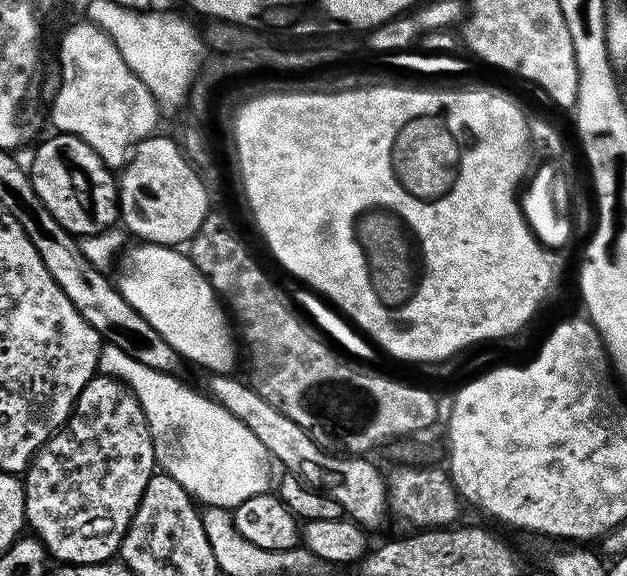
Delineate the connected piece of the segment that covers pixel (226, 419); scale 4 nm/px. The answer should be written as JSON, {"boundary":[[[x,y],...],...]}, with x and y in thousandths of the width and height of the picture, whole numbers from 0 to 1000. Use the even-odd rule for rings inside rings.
{"boundary":[[[166,597],[159,604],[156,646],[196,663],[215,684],[222,705],[231,714],[231,727],[249,774],[257,776],[258,813],[313,872],[325,870],[330,877],[344,877],[349,882],[344,885],[349,887],[373,887],[384,873],[391,873],[391,866],[416,859],[434,847],[435,795],[416,769],[416,762],[410,762],[410,755],[404,755],[404,748],[397,748],[391,734],[384,734],[370,717],[359,714],[359,707],[352,707],[335,688],[322,689],[321,684],[309,682],[282,661],[285,658],[274,649],[244,644],[241,637],[231,637],[231,630],[219,630],[219,623],[212,623],[185,599]]]}

